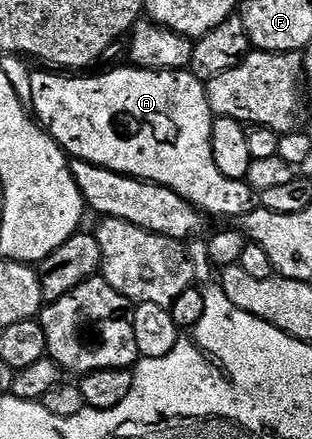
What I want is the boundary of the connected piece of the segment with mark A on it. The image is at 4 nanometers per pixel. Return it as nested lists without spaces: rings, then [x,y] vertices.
[[[128,66],[129,68],[117,68],[114,72],[105,72],[102,76],[85,76],[89,74],[81,74],[78,80],[68,80],[68,75],[53,74],[57,76],[48,76],[45,72],[32,73],[33,81],[31,82],[31,101],[32,111],[35,113],[36,119],[42,128],[46,129],[50,136],[65,149],[70,157],[80,158],[89,164],[97,165],[99,168],[108,168],[112,172],[118,172],[125,177],[132,177],[135,180],[152,182],[160,185],[162,188],[169,188],[173,192],[177,192],[188,204],[192,204],[196,209],[200,209],[202,213],[213,216],[238,216],[244,218],[254,211],[255,193],[249,187],[245,180],[232,180],[227,178],[219,170],[219,166],[213,157],[213,125],[215,117],[213,111],[209,108],[209,98],[207,88],[202,81],[198,80],[189,70],[146,70],[136,66]]]

